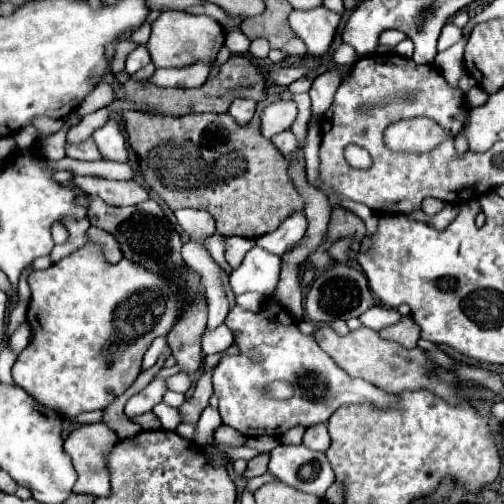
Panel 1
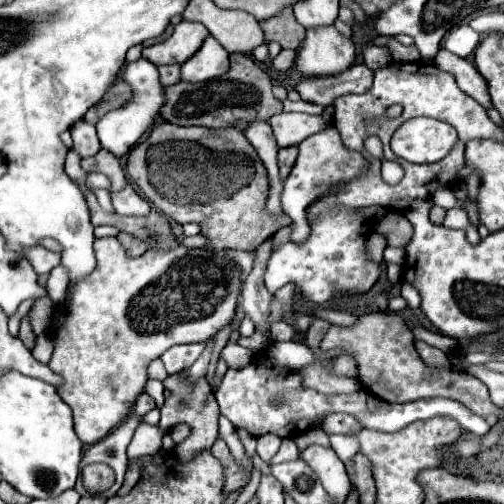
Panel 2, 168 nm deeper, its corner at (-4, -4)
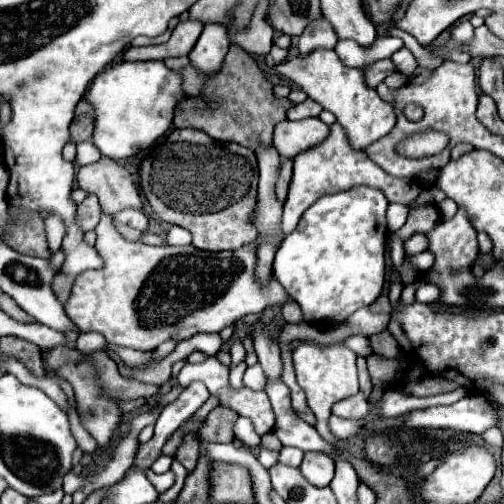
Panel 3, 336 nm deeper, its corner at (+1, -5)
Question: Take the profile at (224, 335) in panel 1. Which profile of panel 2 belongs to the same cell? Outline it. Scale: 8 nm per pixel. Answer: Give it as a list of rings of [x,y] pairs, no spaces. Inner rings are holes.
[[[228,342],[226,348],[222,350],[220,358],[224,358],[230,368],[242,368],[242,366],[248,366],[250,364],[250,358],[254,358],[254,354],[252,354],[252,350],[242,348],[240,344]]]

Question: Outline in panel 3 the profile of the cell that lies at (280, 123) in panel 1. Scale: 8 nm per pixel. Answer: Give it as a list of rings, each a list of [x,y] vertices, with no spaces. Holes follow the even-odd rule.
[[[301,119],[301,121],[281,121],[273,131],[273,145],[281,157],[295,157],[299,151],[305,151],[329,133],[329,125],[321,119]]]

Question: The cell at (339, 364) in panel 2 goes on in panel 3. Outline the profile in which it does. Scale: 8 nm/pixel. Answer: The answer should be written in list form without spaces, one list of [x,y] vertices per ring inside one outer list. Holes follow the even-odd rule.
[[[361,390],[356,395],[335,403],[331,409],[333,415],[347,419],[361,419],[367,415],[367,411],[369,411],[369,403]]]

